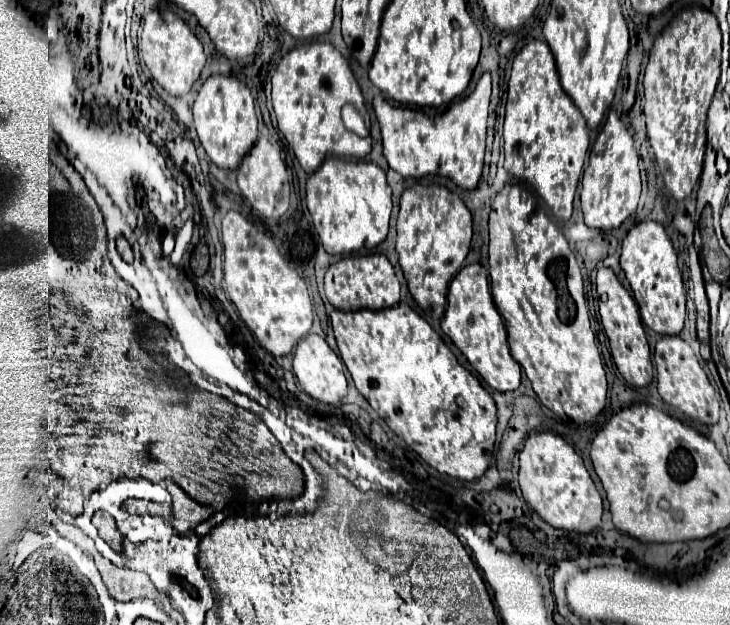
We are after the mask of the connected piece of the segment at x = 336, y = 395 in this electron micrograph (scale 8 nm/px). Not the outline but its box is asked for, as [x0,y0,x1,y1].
[293,334,347,404]

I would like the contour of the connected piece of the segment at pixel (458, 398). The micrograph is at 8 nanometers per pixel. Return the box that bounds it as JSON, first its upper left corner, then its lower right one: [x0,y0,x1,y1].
[329,302,497,482]

